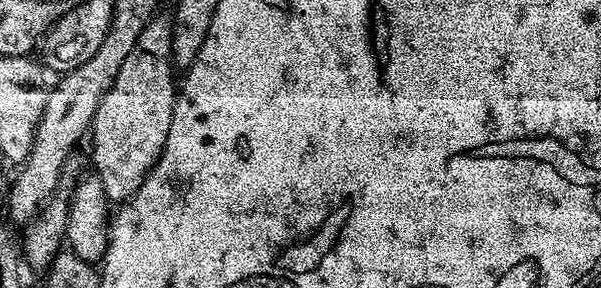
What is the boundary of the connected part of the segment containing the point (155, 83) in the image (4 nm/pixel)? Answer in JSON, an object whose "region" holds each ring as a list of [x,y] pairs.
{"region":[[[154,18],[139,34],[135,46],[131,46],[131,54],[123,58],[123,66],[119,66],[119,74],[111,82],[111,86],[101,96],[99,106],[93,115],[91,140],[93,136],[93,168],[92,171],[103,182],[103,190],[110,202],[130,200],[143,186],[147,174],[155,166],[155,162],[163,154],[163,146],[167,142],[167,130],[171,130],[173,121],[173,102],[175,99],[175,80],[173,84],[173,25],[168,19]]]}

